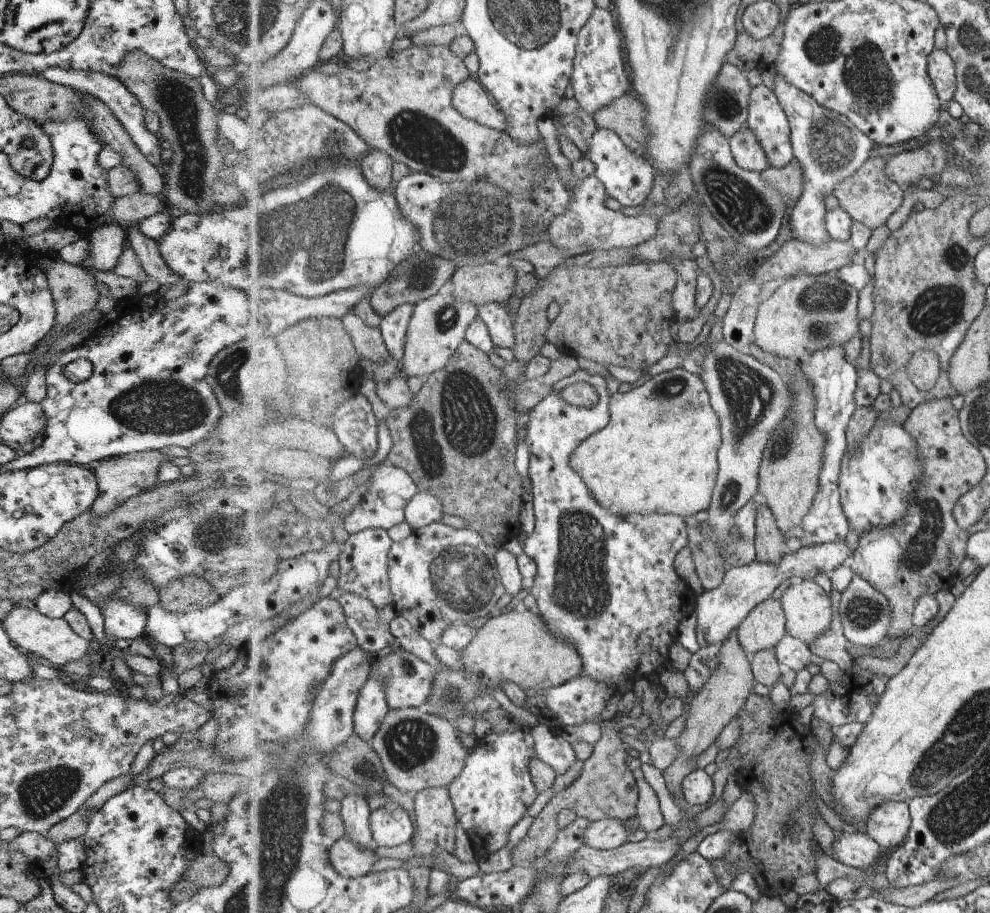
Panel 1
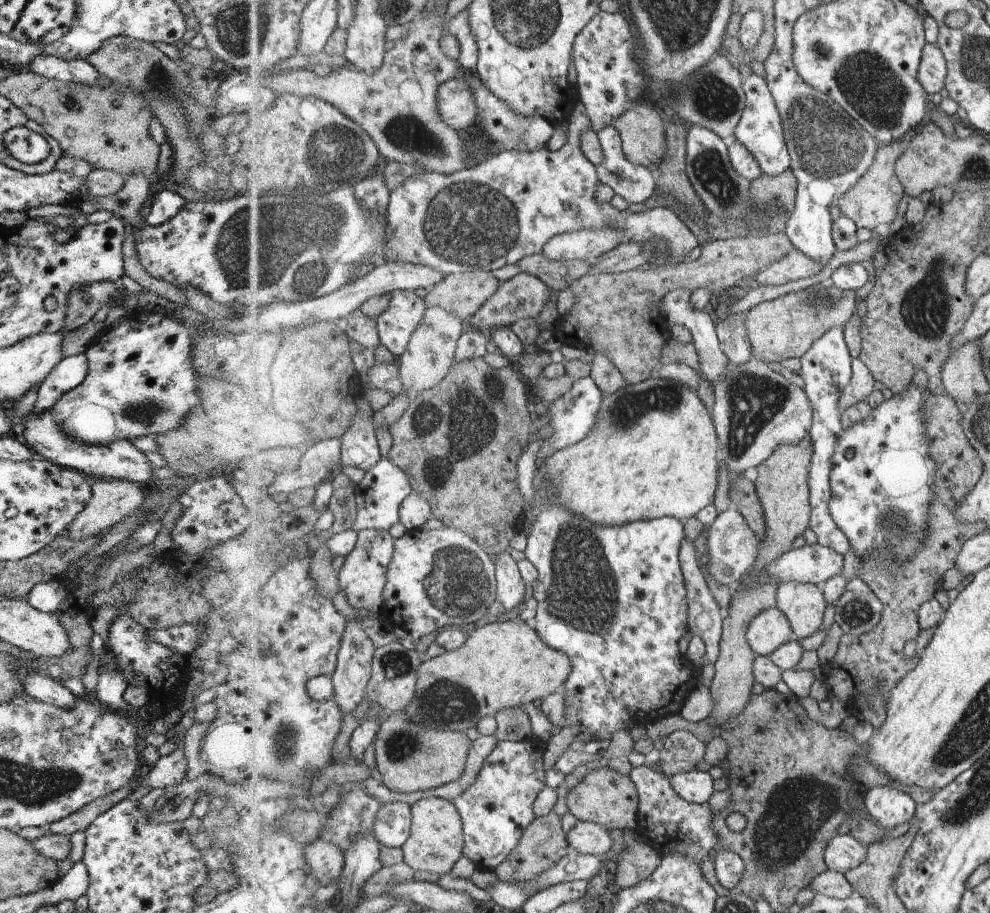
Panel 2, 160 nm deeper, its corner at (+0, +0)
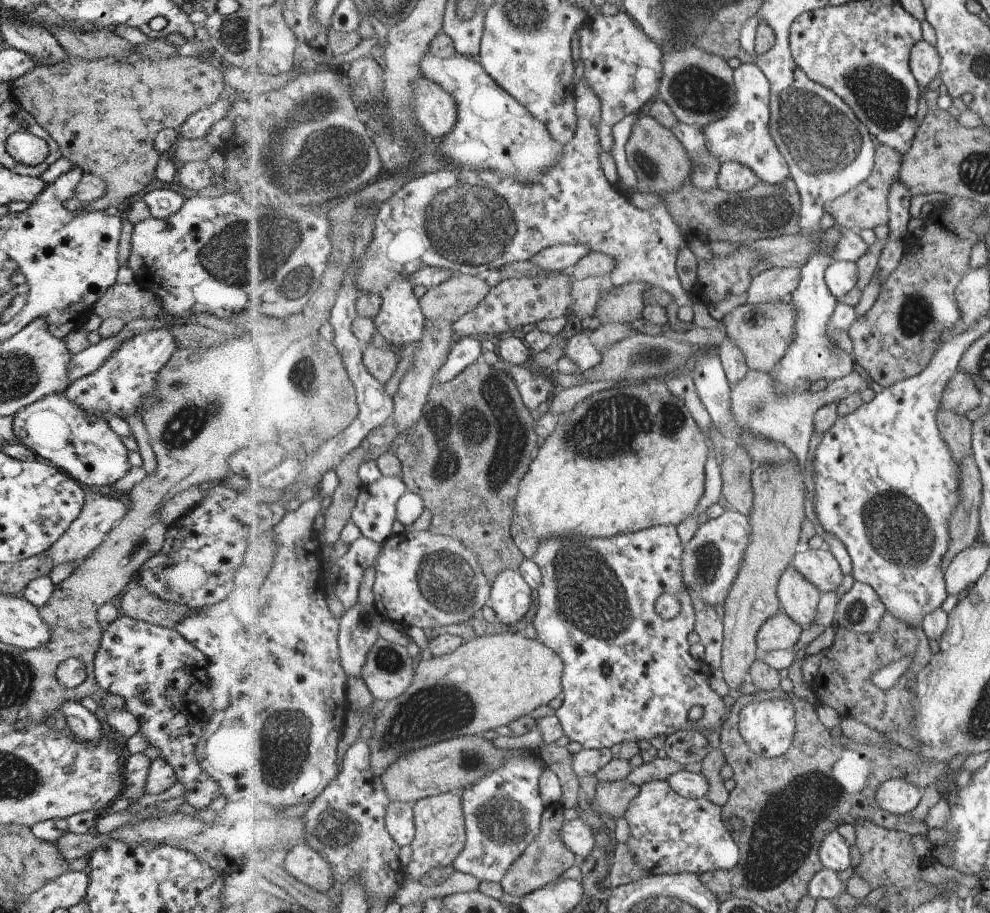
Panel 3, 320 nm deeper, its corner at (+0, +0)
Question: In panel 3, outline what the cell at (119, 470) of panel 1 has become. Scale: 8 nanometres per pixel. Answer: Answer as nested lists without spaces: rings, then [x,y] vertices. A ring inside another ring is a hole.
[[[86,488],[85,492],[84,502],[77,518],[69,524],[67,530],[59,536],[59,539],[45,551],[53,567],[58,564],[65,564],[65,562],[77,562],[77,560],[81,561],[87,558],[127,512],[127,506],[118,498],[104,496],[100,490],[92,488]]]

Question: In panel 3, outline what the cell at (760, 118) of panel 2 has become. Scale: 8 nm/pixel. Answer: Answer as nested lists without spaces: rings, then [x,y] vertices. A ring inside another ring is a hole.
[[[756,63],[743,64],[734,72],[737,106],[733,106],[725,118],[715,120],[704,128],[708,148],[723,163],[739,162],[743,166],[749,166],[762,182],[773,185],[784,183],[790,176],[789,164],[769,132],[771,90],[768,77]]]

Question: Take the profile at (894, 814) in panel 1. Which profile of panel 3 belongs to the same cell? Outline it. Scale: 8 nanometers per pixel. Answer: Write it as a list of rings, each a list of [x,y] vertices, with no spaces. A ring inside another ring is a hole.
[[[889,778],[876,784],[875,801],[881,810],[903,815],[915,810],[921,803],[921,790],[903,778]]]

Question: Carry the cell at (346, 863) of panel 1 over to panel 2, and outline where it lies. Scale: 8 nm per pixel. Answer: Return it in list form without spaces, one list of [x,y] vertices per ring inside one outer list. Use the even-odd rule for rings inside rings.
[[[317,838],[305,845],[304,854],[310,864],[312,876],[320,885],[327,886],[339,882],[343,874],[346,855],[334,844]]]

